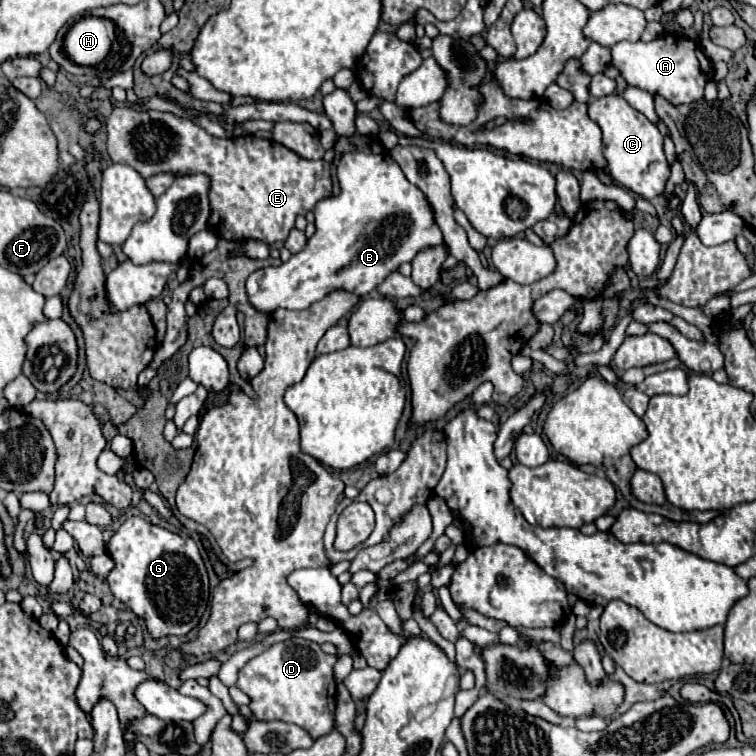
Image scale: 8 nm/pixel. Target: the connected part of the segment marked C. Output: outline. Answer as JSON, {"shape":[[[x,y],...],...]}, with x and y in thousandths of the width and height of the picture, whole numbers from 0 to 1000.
{"shape":[[[820,124],[780,132],[778,153],[796,169],[799,209],[804,212],[804,225],[815,243],[854,265],[873,259],[886,235],[886,220],[878,204],[878,180],[873,172],[852,151],[839,146]]]}

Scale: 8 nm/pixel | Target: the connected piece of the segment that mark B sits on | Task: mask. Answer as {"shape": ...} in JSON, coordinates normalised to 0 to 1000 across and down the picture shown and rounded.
{"shape":[[[458,201],[444,220],[444,233],[452,254],[417,272],[418,306],[407,325],[368,354],[339,357],[328,368],[328,394],[344,413],[357,415],[365,407],[402,410],[444,381],[481,392],[532,347],[542,347],[566,325],[585,323],[585,307],[574,296],[566,265],[537,238],[516,204]]]}

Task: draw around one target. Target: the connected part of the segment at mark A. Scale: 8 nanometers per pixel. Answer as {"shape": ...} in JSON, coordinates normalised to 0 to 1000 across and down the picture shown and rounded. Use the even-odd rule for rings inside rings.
{"shape":[[[876,45],[862,56],[820,56],[810,61],[810,87],[823,95],[833,114],[873,124],[892,140],[926,132],[934,108],[942,106],[942,85],[926,66],[926,58],[899,45]]]}

